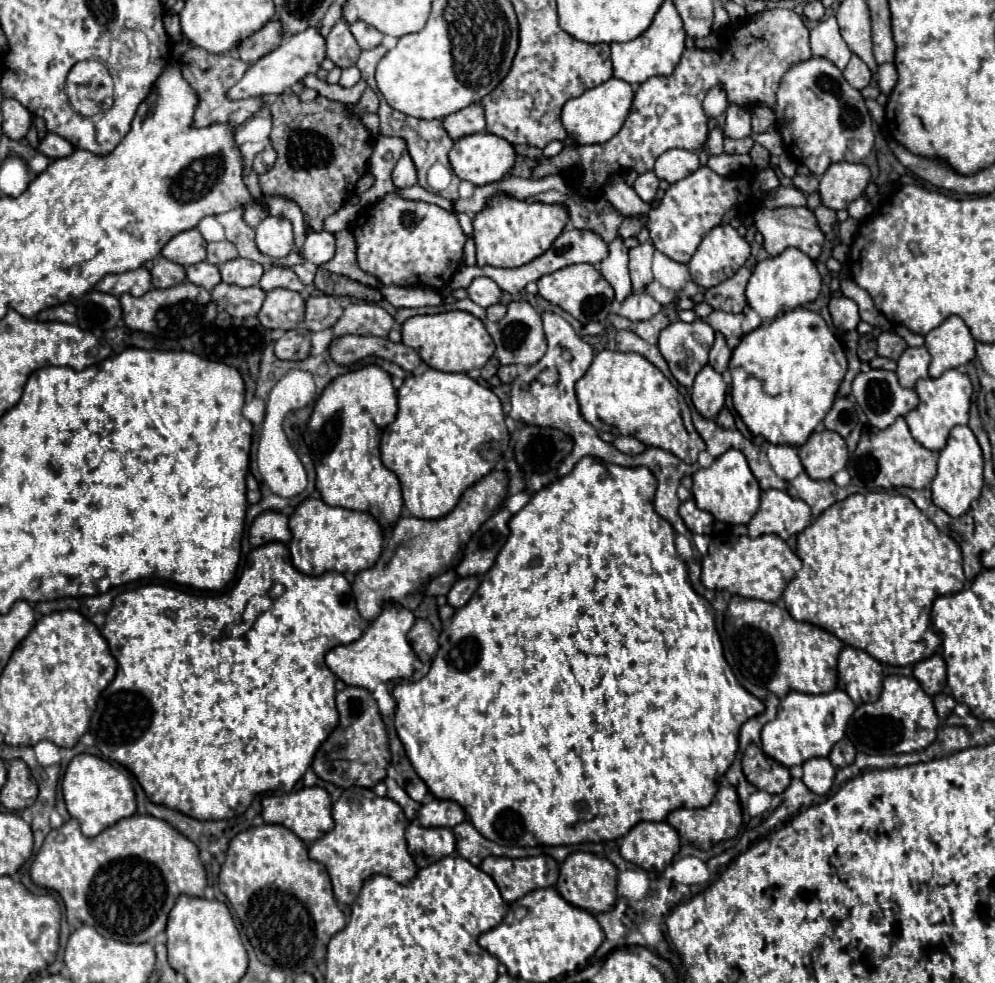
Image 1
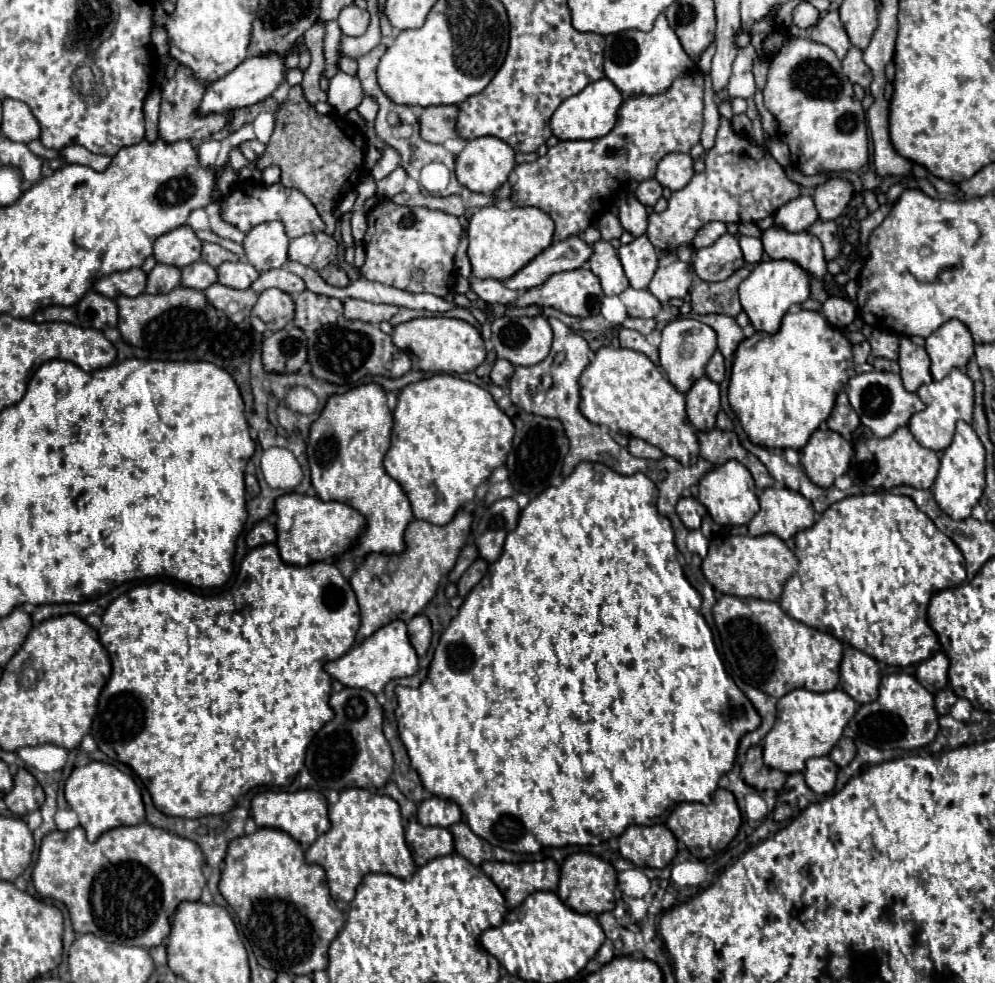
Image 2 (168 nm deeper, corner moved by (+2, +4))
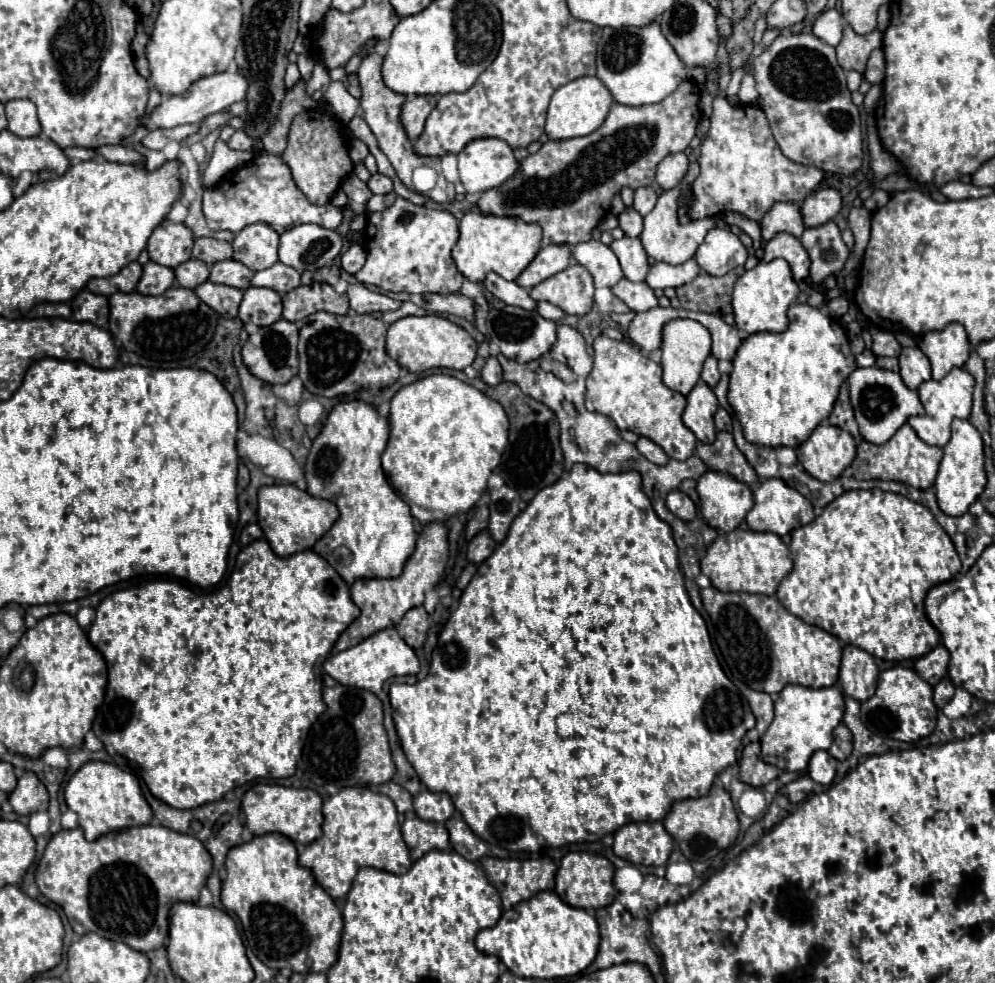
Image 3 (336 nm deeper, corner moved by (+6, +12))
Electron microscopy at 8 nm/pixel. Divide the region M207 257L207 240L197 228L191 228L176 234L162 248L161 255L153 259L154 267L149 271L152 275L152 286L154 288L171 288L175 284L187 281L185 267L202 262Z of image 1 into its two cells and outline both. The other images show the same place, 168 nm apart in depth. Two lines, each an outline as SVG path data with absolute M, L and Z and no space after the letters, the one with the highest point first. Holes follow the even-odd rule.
M197 228L176 234L162 248L161 255L184 267L202 262L207 257L207 240Z
M162 255L153 259L153 262L154 267L149 272L152 275L154 288L171 288L175 284L187 281L186 269L181 264L176 264Z

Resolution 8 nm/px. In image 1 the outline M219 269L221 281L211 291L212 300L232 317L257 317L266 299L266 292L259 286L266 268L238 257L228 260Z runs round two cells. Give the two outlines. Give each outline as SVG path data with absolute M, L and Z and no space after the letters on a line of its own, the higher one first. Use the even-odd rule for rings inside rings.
M238 257L228 260L219 269L221 281L246 288L259 285L266 268L258 262Z
M220 281L211 291L212 300L230 316L237 318L257 317L266 292L257 286L241 288Z

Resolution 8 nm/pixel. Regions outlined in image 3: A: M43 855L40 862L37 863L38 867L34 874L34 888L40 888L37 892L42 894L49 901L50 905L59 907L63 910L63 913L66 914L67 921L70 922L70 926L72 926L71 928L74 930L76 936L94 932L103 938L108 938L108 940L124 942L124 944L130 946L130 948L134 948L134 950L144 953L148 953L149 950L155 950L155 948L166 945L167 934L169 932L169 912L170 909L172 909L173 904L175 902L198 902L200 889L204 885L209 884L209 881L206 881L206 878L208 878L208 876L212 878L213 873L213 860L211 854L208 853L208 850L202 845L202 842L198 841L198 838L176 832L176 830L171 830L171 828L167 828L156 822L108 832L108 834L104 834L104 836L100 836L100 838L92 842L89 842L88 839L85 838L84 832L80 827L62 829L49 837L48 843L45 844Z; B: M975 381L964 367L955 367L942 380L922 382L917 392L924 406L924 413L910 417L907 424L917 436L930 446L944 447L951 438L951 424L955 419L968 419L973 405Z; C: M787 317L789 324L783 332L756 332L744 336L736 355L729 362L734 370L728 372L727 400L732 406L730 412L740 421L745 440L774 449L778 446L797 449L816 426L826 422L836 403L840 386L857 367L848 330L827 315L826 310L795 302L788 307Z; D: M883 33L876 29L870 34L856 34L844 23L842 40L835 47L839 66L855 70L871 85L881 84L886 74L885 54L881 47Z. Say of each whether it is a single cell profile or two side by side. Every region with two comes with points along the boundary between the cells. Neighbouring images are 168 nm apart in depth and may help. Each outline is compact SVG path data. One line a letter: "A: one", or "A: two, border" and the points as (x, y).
A: one
B: one
C: one
D: two, border (880, 48), (875, 48), (869, 54), (863, 75)

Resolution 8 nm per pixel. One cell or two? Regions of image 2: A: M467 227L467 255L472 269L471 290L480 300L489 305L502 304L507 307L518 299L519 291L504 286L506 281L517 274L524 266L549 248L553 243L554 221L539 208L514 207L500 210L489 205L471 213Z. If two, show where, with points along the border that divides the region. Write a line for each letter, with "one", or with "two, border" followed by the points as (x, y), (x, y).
A: two, border (472, 277), (475, 276), (481, 279), (494, 277), (502, 281)

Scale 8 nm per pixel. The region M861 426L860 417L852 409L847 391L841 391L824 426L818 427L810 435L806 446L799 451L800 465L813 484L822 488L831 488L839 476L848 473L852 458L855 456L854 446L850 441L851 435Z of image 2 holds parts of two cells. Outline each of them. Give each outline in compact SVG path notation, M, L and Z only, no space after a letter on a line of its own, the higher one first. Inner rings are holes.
M846 390L838 394L834 409L825 421L824 426L833 432L838 432L844 439L849 440L852 433L862 426L860 417L852 409Z
M821 426L799 451L799 462L813 484L831 488L839 476L848 473L853 456L855 450L849 439Z

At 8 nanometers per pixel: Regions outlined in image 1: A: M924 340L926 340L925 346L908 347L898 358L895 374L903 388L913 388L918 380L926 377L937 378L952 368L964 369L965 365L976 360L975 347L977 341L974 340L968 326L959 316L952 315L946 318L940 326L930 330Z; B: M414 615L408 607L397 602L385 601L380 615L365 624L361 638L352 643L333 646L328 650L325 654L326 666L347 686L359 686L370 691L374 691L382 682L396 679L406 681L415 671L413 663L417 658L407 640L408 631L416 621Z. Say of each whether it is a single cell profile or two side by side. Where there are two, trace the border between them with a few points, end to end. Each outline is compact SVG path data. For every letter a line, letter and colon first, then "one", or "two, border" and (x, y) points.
A: two, border (925, 346), (930, 357), (927, 367), (929, 376)
B: one

